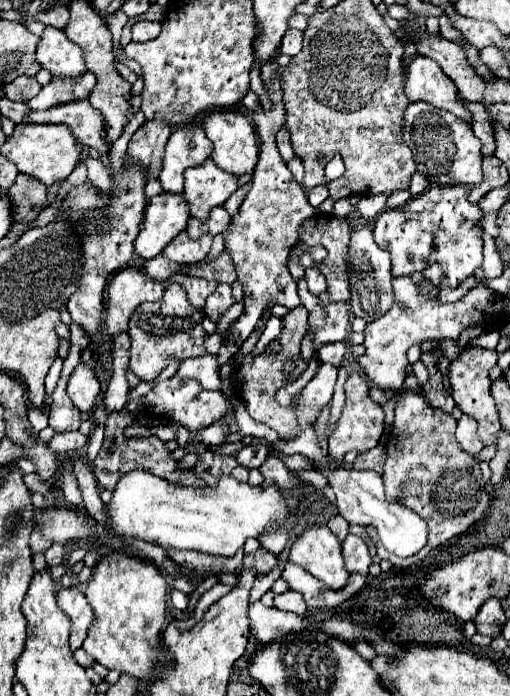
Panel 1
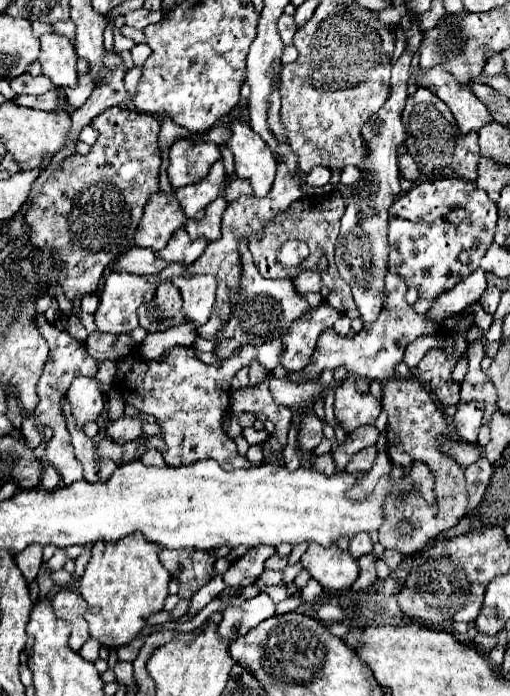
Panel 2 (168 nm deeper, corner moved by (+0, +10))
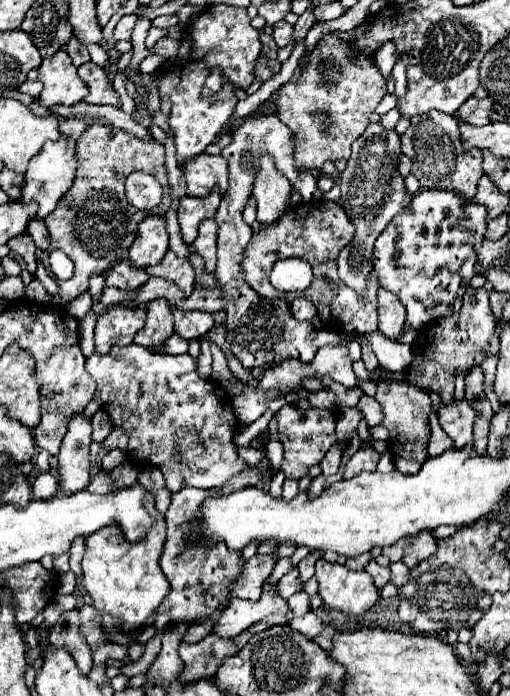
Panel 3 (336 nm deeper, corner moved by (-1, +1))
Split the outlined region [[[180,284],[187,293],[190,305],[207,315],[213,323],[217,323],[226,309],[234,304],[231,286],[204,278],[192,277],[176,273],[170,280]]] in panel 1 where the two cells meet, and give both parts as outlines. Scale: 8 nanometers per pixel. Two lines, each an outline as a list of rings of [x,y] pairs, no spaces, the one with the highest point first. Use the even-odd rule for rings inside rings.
[[[176,273],[170,281],[184,287],[188,302],[200,312],[203,312],[206,300],[214,294],[218,285],[217,281],[207,281],[204,278],[183,275],[183,273]]]
[[[218,282],[216,291],[206,300],[203,314],[207,315],[215,324],[220,320],[224,311],[235,303],[230,288],[230,285]]]

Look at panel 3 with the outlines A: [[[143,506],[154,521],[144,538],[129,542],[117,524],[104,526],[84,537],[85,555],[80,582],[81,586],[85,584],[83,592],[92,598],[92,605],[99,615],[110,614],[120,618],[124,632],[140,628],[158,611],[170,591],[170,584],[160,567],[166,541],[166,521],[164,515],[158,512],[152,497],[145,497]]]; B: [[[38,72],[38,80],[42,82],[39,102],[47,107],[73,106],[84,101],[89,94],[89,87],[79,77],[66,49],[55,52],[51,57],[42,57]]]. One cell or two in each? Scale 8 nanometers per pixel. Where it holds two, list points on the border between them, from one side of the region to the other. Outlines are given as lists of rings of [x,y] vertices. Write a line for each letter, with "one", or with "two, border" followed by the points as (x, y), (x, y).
A: one
B: one

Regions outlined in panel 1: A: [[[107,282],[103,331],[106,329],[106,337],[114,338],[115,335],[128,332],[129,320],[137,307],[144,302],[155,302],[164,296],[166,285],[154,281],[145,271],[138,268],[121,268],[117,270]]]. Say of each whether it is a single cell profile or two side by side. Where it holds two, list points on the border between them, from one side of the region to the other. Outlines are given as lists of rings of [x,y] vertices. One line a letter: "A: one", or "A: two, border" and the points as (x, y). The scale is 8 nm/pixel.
A: one

